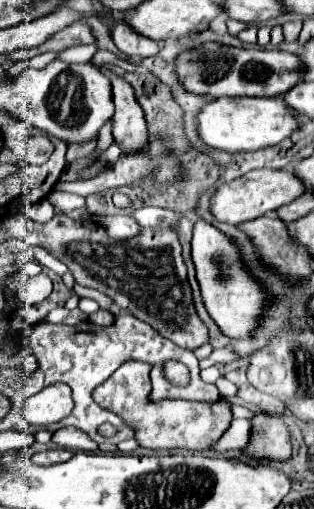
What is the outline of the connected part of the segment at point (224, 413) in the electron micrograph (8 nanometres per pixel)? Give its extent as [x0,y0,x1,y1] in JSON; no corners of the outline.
[94,362,232,450]

